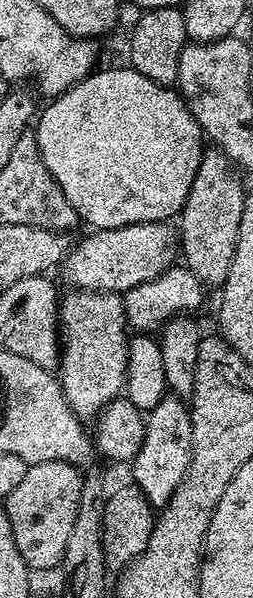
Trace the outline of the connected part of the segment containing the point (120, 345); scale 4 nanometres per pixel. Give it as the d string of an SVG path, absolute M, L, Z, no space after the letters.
M75 289L67 294L58 306L62 390L79 419L94 419L126 387L130 343L124 303L117 293L89 293L87 289Z

